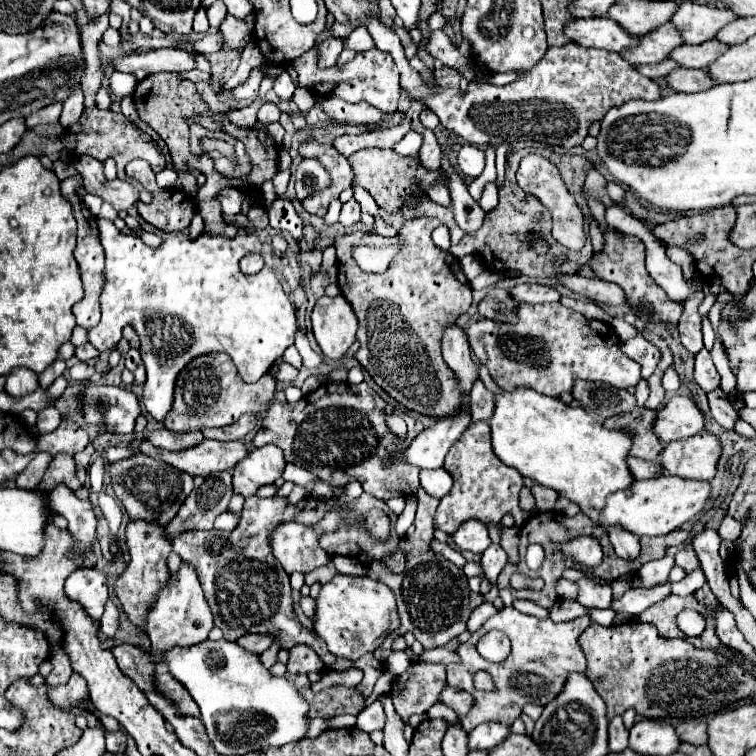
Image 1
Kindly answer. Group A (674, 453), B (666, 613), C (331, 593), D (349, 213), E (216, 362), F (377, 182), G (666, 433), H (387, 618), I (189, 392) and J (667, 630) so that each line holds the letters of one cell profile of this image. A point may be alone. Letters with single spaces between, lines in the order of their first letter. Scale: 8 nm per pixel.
A
B J
C H
D
E I
F
G

